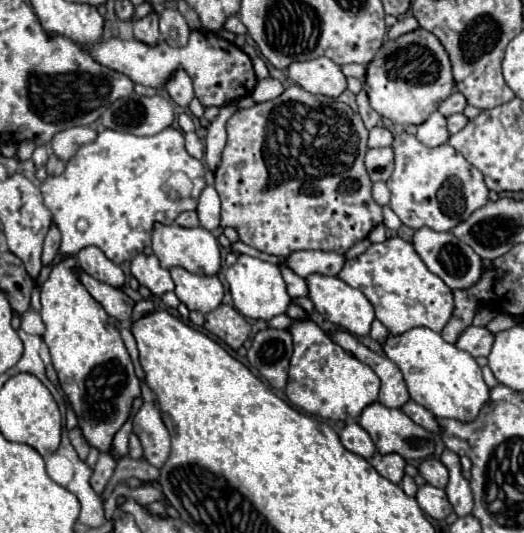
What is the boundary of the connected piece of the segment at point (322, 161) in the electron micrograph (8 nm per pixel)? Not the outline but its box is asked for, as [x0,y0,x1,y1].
[215,84,383,260]

